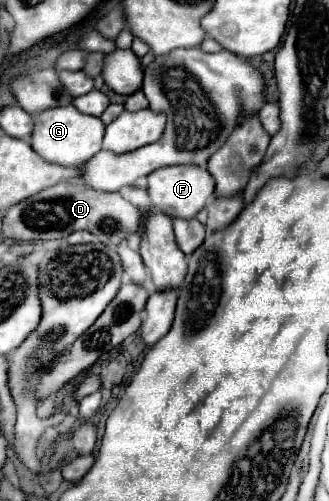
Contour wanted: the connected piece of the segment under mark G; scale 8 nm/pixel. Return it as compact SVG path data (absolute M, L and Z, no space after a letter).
M71 104L69 106L57 106L57 108L47 108L45 112L33 114L33 134L29 136L31 148L43 158L49 160L51 164L61 164L61 166L81 166L87 162L91 156L95 156L101 150L101 120L95 116L87 116L77 112Z

